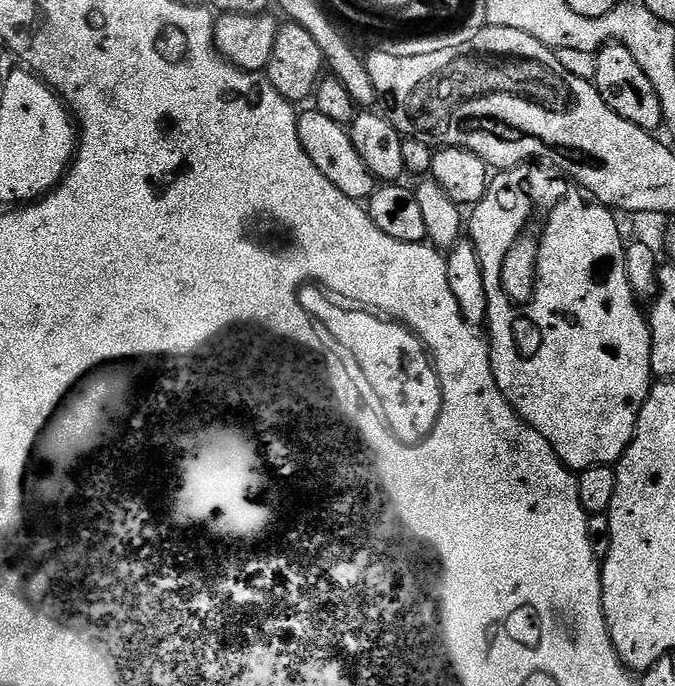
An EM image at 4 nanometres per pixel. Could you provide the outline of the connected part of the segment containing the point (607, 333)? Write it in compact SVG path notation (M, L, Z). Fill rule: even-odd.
M529 162L520 164L517 168L497 171L489 179L487 194L475 204L471 212L466 232L472 245L478 250L486 282L488 299L486 336L492 349L492 369L498 390L502 390L506 402L510 402L510 406L520 415L520 419L526 421L534 430L538 430L538 434L542 434L542 438L546 438L546 442L554 446L554 454L558 454L558 458L562 458L564 465L573 472L579 474L585 468L593 468L596 464L615 465L634 438L636 423L648 393L652 390L654 377L650 366L652 332L648 329L645 313L643 311L640 313L640 308L636 305L638 297L633 292L630 278L626 274L624 253L626 240L620 237L620 228L612 217L615 216L613 209L597 202L579 184L566 182L563 175L553 174L547 167Z

